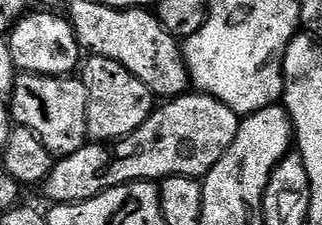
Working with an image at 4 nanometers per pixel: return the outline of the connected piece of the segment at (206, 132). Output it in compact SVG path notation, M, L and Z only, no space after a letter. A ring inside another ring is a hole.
M183 94L167 99L163 106L155 107L154 113L132 134L122 140L113 142L88 142L76 154L68 154L55 159L54 168L49 172L44 181L46 196L51 205L79 204L91 200L121 184L134 184L137 180L161 182L167 176L193 176L204 178L224 158L224 150L232 146L238 133L239 116L224 102L209 94Z

